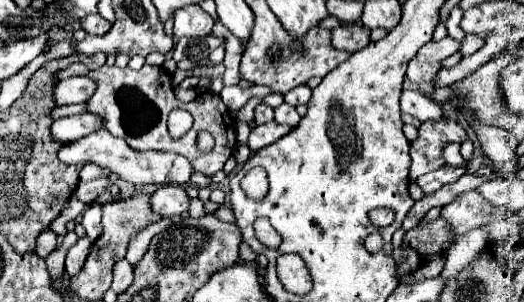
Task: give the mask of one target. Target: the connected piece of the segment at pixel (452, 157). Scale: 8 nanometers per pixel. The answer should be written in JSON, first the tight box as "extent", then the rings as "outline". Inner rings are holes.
{"extent":[444,143,464,165],"outline":[[[452,143],[452,145],[446,145],[444,147],[444,159],[448,165],[464,165],[464,157],[460,155],[460,145],[458,143]]]}

